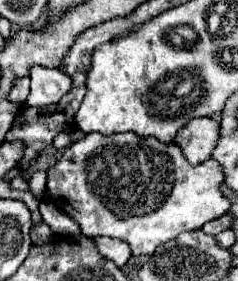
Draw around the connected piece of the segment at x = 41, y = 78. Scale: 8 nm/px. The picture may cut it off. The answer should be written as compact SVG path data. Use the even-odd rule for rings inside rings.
M34 66L34 70L30 72L30 94L24 100L22 106L50 106L50 104L58 104L60 98L70 92L72 88L72 78L60 70L60 68L42 68L42 66Z

